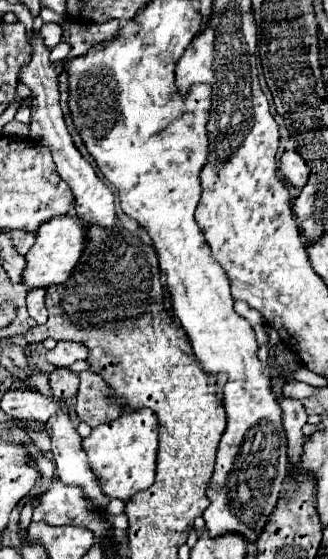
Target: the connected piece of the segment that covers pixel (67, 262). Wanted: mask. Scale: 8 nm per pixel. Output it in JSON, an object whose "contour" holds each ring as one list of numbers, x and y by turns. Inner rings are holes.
{"contour":[[62,216,44,222,36,234,36,244,26,254,26,270,22,274,22,284,28,288,48,288,52,284,62,284,70,278,74,266,86,250,88,228,76,216]]}

